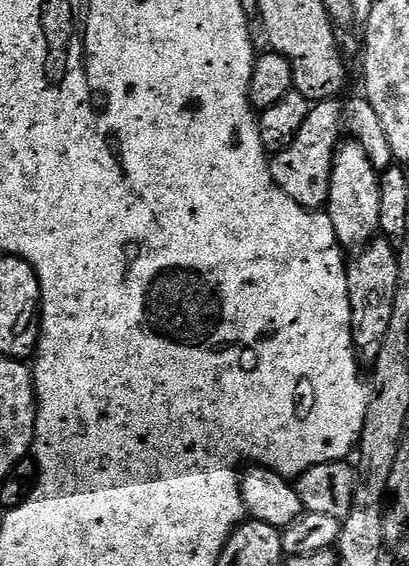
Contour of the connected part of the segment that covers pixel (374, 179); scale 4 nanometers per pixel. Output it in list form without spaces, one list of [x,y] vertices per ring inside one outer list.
[[[357,141],[350,142],[344,142],[335,152],[335,164],[331,166],[331,192],[327,195],[325,213],[333,221],[333,229],[340,247],[362,249],[376,238],[379,229],[381,175],[371,164],[363,146]]]

